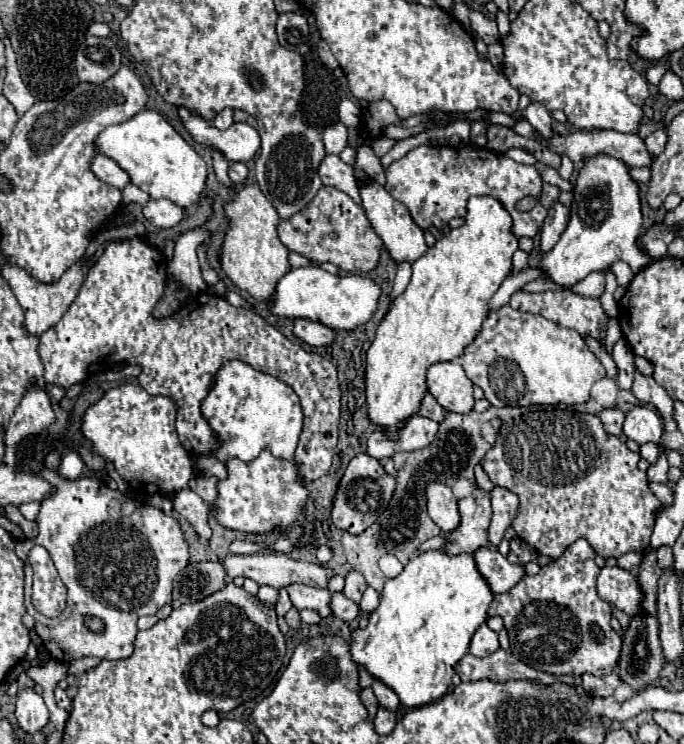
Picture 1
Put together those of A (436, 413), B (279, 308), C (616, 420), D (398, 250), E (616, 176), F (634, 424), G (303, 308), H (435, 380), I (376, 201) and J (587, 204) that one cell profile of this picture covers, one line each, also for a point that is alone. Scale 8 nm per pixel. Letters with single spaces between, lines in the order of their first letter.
A
B G
C
D I
E J
F
H

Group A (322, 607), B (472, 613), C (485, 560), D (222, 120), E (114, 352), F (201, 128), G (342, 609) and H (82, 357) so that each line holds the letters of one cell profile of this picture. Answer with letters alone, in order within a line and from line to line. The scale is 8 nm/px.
A
B
C
D
E H
F
G

